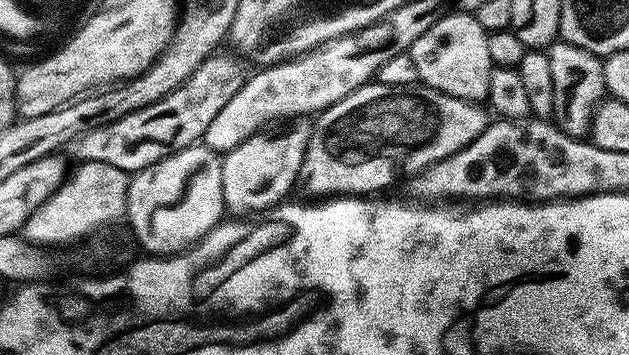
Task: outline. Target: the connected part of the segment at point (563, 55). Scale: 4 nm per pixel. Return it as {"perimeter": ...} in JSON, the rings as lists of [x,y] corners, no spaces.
{"perimeter":[[[557,41],[547,48],[550,78],[554,80],[554,109],[551,118],[568,135],[584,137],[592,126],[592,114],[605,98],[604,65],[599,55],[592,55],[578,45]]]}

